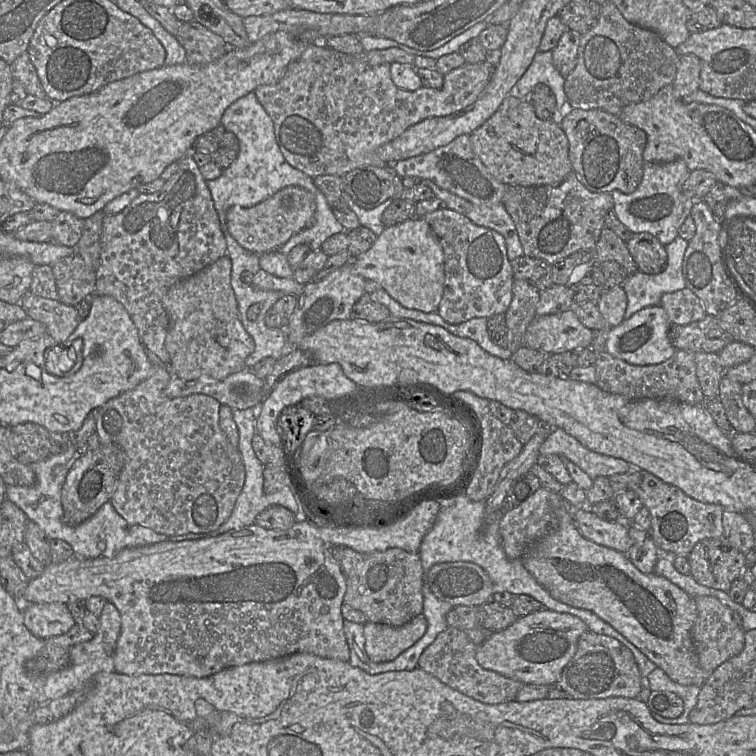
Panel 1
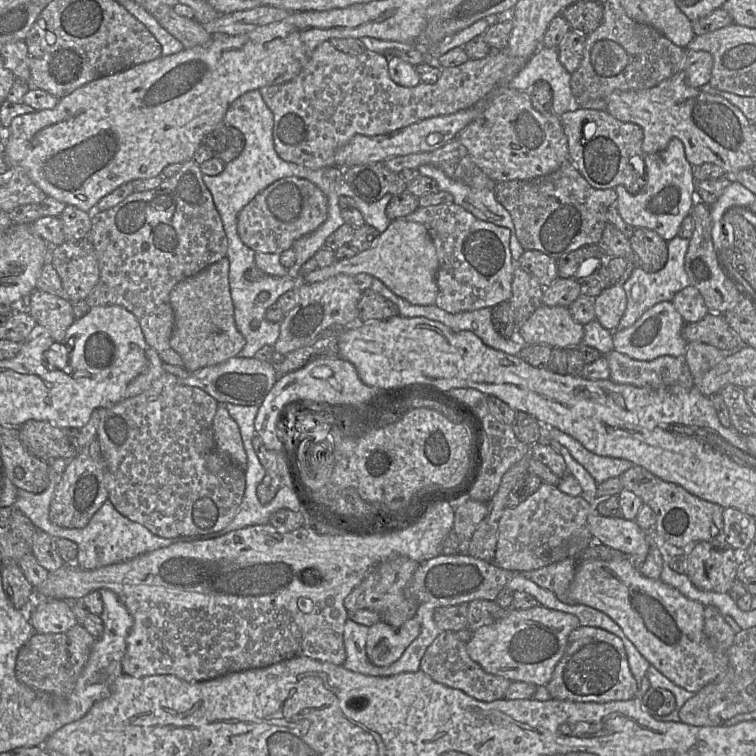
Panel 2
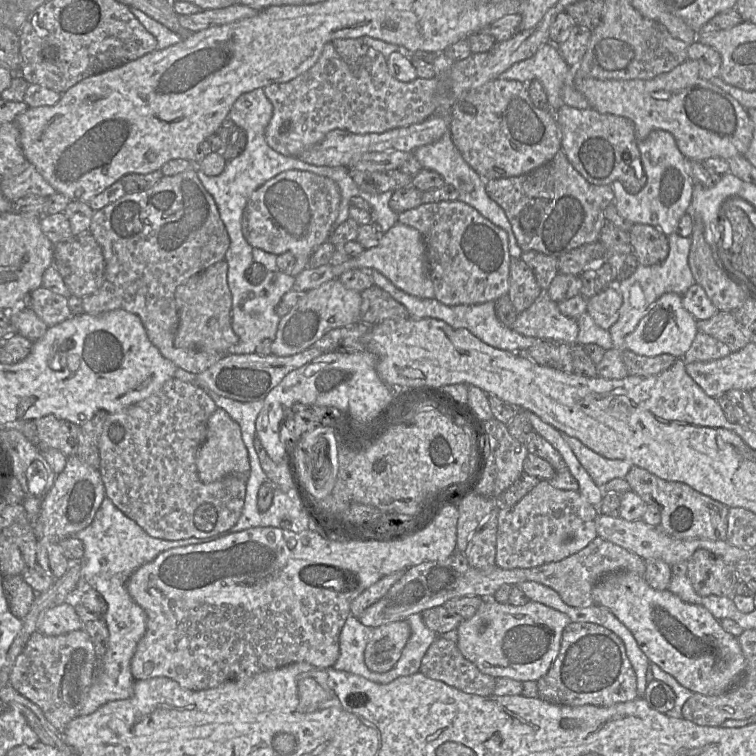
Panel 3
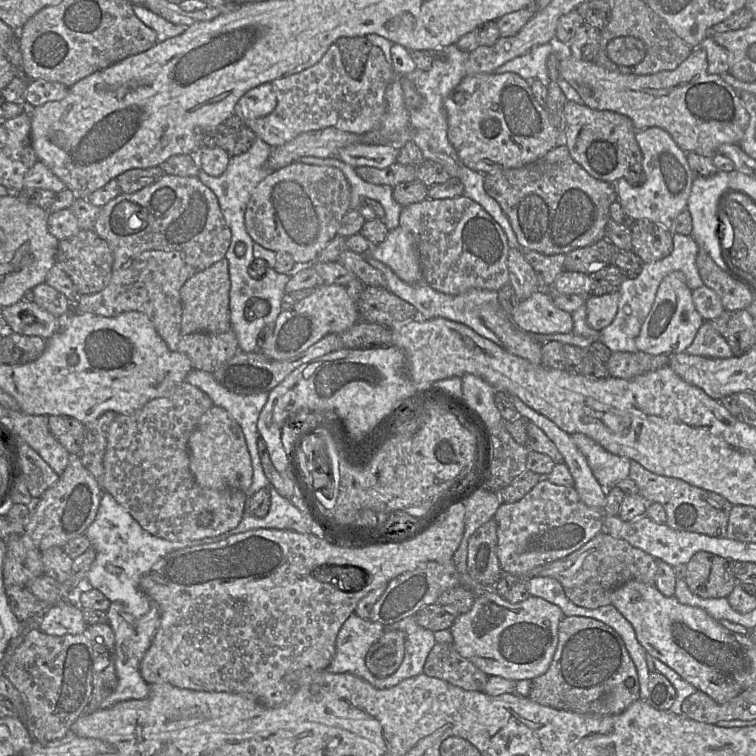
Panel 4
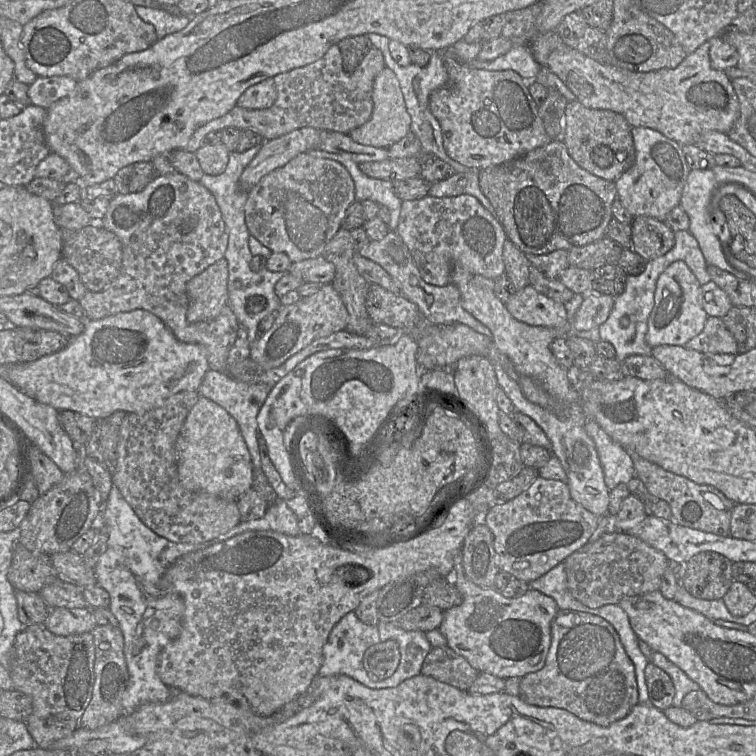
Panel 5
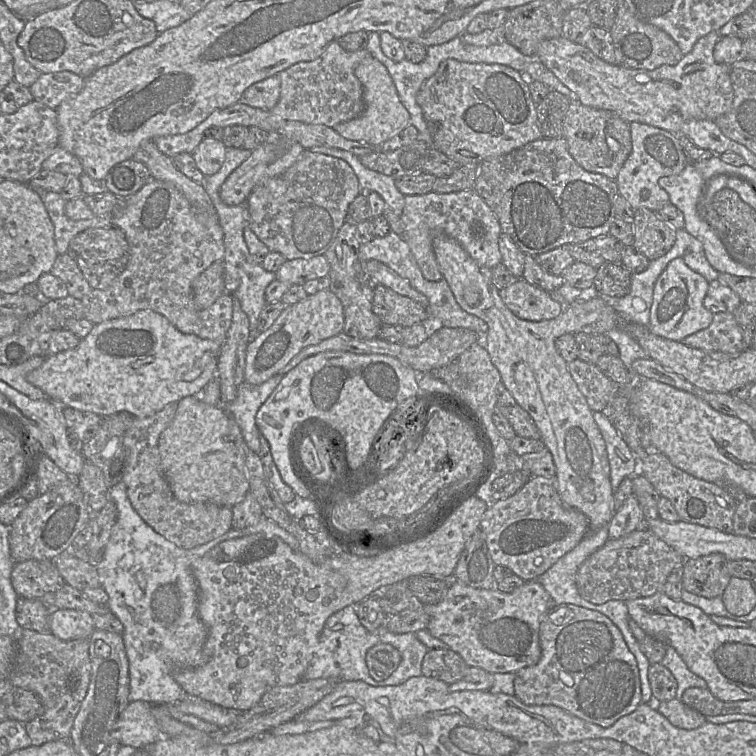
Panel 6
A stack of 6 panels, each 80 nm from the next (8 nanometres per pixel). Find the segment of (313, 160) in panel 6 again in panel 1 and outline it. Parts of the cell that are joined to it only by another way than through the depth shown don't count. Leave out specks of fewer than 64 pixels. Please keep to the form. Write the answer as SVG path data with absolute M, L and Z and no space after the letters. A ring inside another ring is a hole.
M287 186L266 200L249 208L232 206L226 212L226 223L231 236L245 249L261 255L278 250L294 234L313 223L315 197L300 186Z

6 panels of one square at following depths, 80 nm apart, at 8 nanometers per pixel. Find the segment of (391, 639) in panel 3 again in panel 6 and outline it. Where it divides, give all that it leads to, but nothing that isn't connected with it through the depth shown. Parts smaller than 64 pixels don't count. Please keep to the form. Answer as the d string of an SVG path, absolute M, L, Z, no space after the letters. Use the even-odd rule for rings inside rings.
M379 642L366 652L366 665L370 676L381 681L388 678L398 667L401 655L388 643Z

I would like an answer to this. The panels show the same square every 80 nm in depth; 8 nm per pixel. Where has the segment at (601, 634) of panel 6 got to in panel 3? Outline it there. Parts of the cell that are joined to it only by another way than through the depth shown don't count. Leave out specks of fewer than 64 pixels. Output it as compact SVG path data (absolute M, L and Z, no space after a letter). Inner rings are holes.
M571 622L566 626L559 654L546 675L537 681L537 687L542 700L572 707L610 707L638 697L636 675L622 640L609 629L588 622Z

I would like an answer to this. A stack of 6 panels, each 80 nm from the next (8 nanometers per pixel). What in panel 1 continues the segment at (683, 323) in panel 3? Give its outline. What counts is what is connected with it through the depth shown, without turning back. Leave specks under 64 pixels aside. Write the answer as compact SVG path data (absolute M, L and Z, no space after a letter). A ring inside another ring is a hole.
M660 305L649 306L624 320L618 326L608 329L606 352L632 365L660 364L671 358L677 350L668 337L670 327L671 323L665 310Z

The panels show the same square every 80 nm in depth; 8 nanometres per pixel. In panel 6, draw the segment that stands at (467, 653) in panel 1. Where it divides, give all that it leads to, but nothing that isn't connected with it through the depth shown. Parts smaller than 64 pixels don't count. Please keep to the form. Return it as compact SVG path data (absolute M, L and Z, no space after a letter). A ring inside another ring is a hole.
M449 647L433 648L425 654L421 669L422 675L444 681L450 685L465 676L468 665L458 653Z

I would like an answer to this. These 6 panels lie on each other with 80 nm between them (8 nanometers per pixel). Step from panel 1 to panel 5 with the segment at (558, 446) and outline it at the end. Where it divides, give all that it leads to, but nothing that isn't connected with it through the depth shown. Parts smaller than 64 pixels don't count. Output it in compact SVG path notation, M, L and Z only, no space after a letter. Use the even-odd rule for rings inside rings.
M587 418L585 430L594 441L608 490L627 484L635 476L633 461L627 450L614 442L592 419Z

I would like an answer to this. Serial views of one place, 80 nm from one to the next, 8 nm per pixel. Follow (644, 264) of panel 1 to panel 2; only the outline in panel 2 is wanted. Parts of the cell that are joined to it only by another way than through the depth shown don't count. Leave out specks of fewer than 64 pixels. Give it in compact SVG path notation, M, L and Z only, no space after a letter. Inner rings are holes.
M636 228L629 239L635 253L635 265L647 273L660 271L668 259L667 241L657 232L647 228Z

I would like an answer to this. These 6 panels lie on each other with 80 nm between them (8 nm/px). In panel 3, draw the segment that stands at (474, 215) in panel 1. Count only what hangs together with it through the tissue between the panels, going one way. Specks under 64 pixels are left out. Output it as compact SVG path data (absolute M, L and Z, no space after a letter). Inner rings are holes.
M450 129L435 143L417 148L413 154L420 162L422 168L439 173L444 182L453 186L459 193L458 200L475 208L482 216L490 220L496 226L507 232L509 253L511 258L521 258L522 249L519 247L512 226L504 210L492 200L485 190L486 180L473 170L463 159L461 153L454 145Z

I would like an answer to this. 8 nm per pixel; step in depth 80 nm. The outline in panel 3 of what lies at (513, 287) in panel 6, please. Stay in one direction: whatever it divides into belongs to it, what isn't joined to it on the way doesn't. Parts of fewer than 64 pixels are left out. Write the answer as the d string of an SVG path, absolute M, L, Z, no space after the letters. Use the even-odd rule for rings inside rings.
M546 294L518 313L513 329L523 336L567 344L577 343L579 332L577 320L562 314L557 303Z

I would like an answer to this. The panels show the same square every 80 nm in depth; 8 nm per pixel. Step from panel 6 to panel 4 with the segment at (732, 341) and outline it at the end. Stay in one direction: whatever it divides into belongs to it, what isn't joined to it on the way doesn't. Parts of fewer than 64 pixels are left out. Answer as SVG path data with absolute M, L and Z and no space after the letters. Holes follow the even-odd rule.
M705 321L703 323L693 342L685 352L708 358L730 358L734 356L729 344L714 329L711 321Z

